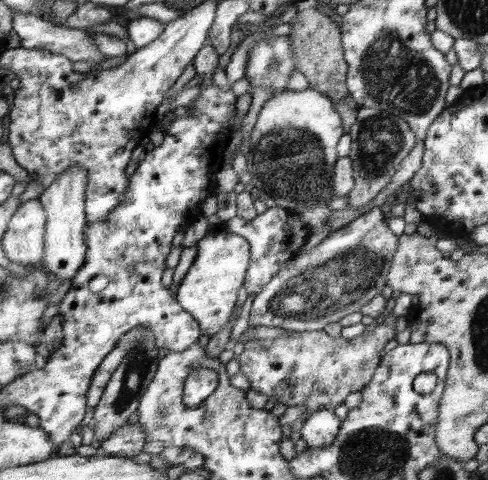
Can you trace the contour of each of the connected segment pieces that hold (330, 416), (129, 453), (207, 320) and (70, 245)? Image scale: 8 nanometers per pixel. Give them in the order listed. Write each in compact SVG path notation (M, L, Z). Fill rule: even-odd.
M322 409L304 419L301 438L310 448L322 448L334 442L340 427L341 421L334 411Z
M126 423L100 444L99 453L133 458L144 450L147 440L140 424Z
M227 231L206 234L195 246L198 254L178 286L179 304L200 324L204 336L212 337L226 327L236 306L236 294L246 283L251 264L251 246L245 237Z
M72 164L51 186L43 189L38 200L47 214L44 234L44 259L40 265L52 272L56 280L72 280L87 260L86 192L87 170Z

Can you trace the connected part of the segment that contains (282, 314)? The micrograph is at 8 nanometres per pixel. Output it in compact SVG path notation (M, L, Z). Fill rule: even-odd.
M382 205L375 206L344 228L332 231L312 250L294 255L255 296L248 324L255 327L280 327L297 333L323 330L328 328L328 324L336 324L352 312L362 312L363 308L376 297L384 297L384 288L388 288L388 272L391 271L394 256L399 251L400 236L396 236L396 232L392 232L392 228L388 227L381 207Z

